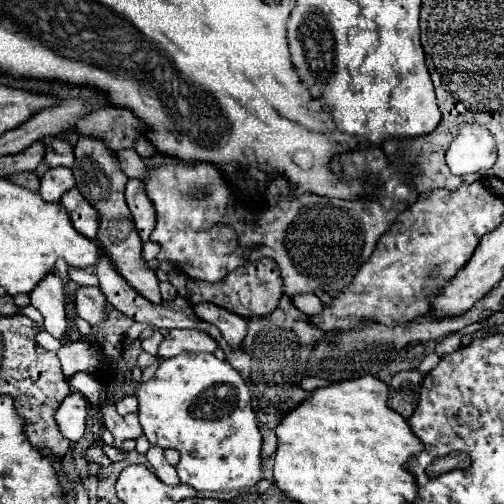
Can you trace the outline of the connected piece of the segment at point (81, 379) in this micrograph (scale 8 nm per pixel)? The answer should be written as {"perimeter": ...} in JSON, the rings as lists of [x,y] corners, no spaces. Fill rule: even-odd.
{"perimeter":[[[75,373],[75,375],[71,377],[69,385],[71,385],[75,391],[83,393],[83,395],[91,401],[91,405],[97,403],[97,405],[101,407],[101,405],[107,401],[107,389],[105,389],[105,385],[103,385],[101,381],[97,381],[97,377],[93,377],[93,375],[89,375],[89,373]]]}

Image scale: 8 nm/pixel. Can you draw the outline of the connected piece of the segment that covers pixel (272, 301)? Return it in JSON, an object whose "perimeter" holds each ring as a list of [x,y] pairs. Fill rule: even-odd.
{"perimeter":[[[261,259],[257,263],[243,265],[243,267],[235,269],[233,273],[229,273],[219,283],[187,281],[187,293],[189,293],[189,301],[191,301],[192,305],[209,301],[209,303],[215,303],[215,305],[243,317],[243,319],[251,319],[251,317],[265,317],[265,315],[273,313],[279,299],[283,297],[283,281],[281,281],[281,277],[277,273],[275,261]]]}

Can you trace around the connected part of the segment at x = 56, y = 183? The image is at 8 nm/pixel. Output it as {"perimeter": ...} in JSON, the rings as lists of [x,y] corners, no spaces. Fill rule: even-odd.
{"perimeter":[[[55,167],[55,169],[47,169],[47,173],[41,177],[39,195],[43,197],[43,201],[57,203],[61,195],[73,187],[75,187],[75,179],[73,179],[71,169]]]}

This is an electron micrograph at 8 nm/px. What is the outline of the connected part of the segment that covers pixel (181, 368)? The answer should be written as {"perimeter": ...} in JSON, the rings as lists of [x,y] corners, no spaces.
{"perimeter":[[[181,353],[173,359],[163,359],[157,373],[139,387],[137,401],[139,423],[149,443],[181,453],[177,473],[183,485],[197,491],[231,491],[251,487],[261,479],[261,433],[249,403],[249,389],[227,361],[219,361],[213,353]]]}

